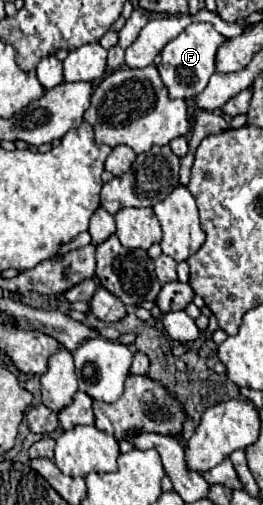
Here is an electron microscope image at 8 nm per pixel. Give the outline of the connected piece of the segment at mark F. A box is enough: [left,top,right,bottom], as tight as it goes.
[159,23,227,99]

